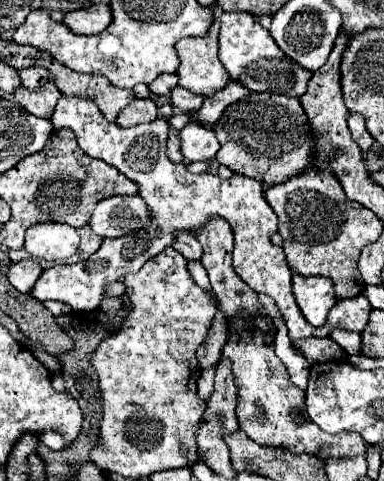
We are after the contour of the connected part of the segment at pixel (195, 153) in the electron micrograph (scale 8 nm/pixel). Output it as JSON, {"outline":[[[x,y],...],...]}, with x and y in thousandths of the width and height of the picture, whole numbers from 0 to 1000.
{"outline":[[[492,256],[471,268],[471,318],[487,339],[555,331],[570,314],[570,293],[560,277],[518,256]]]}

